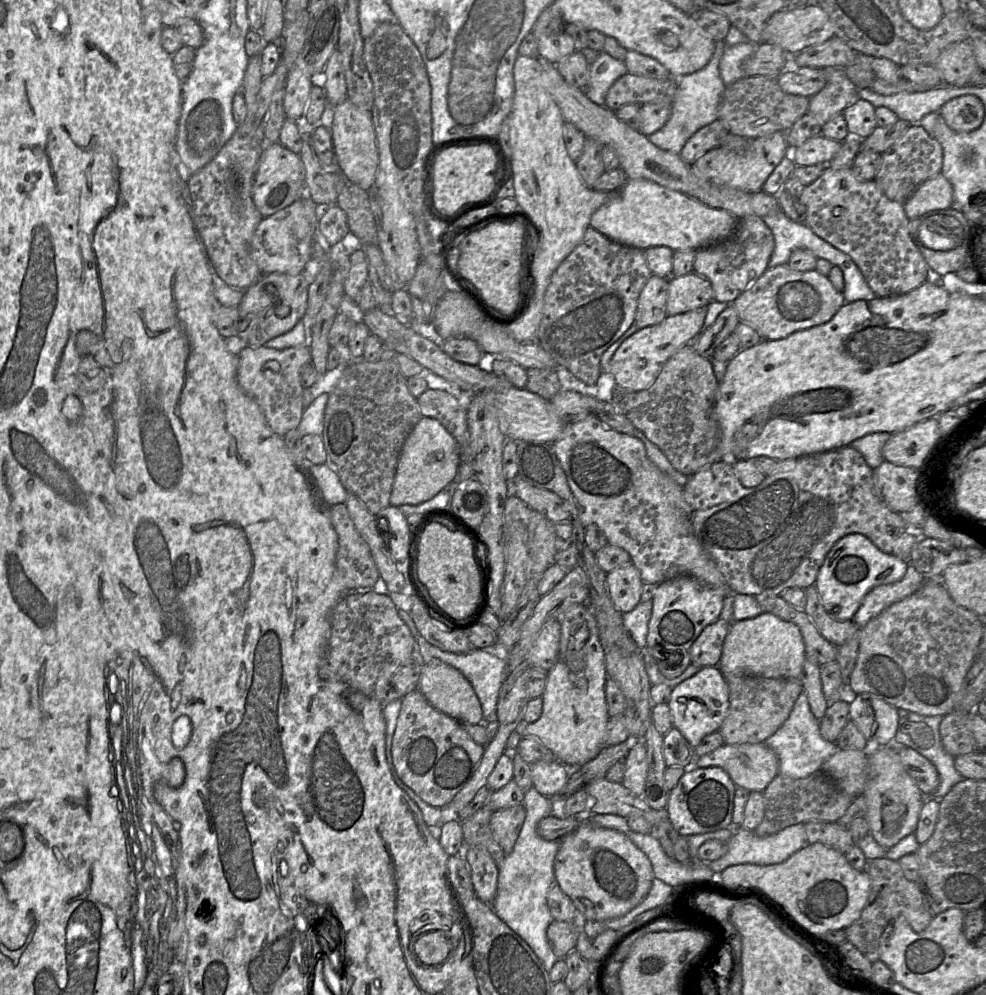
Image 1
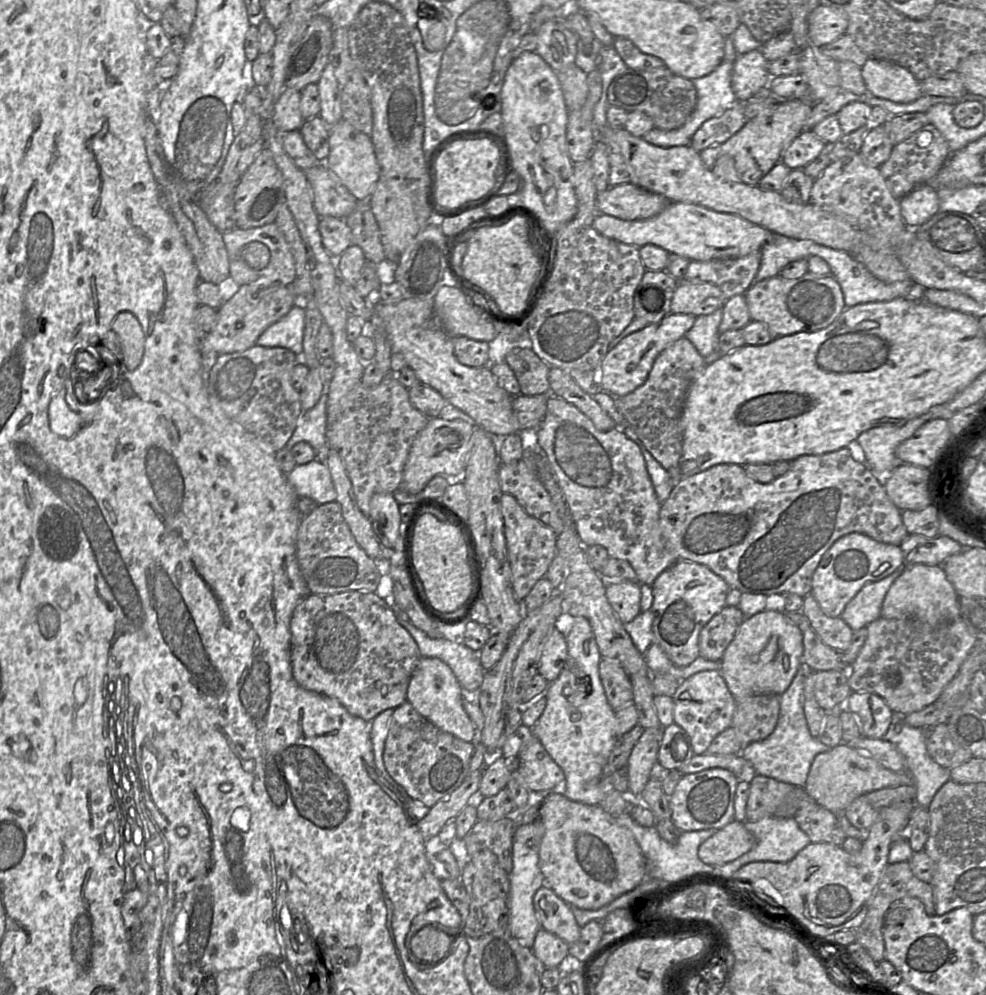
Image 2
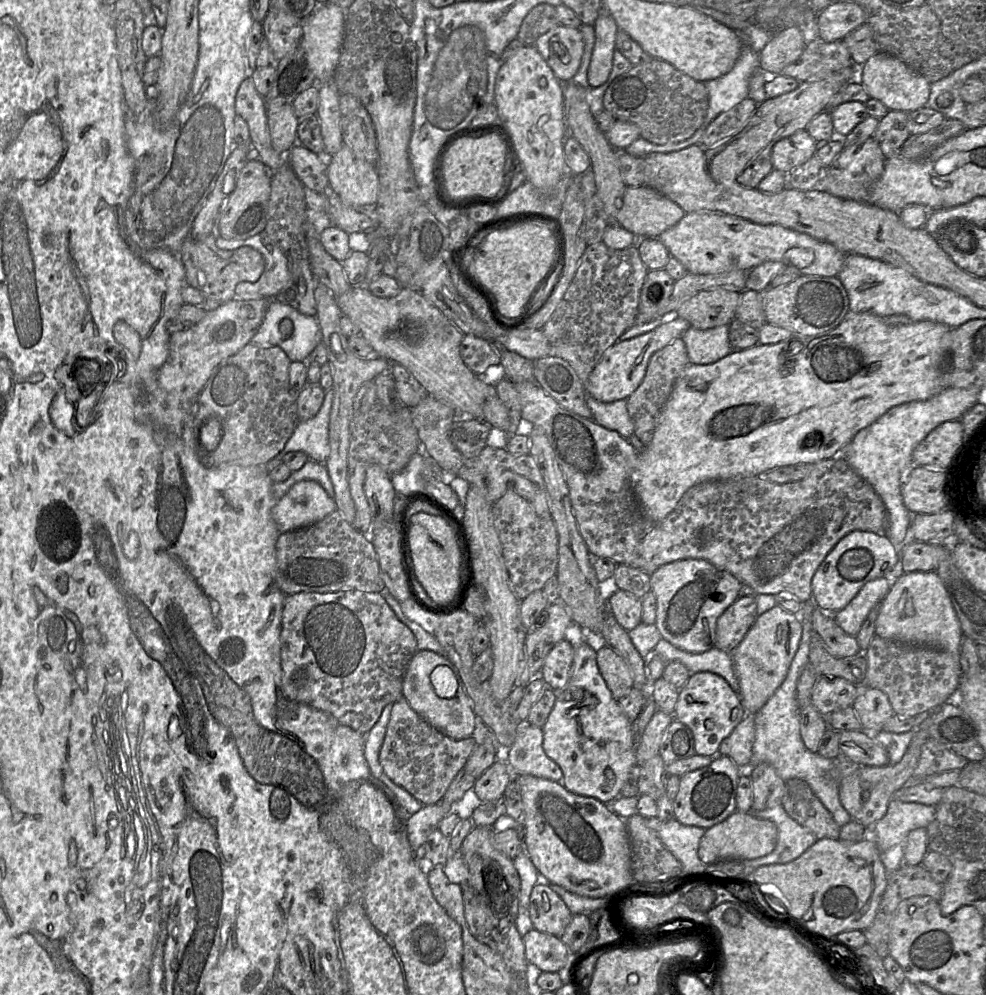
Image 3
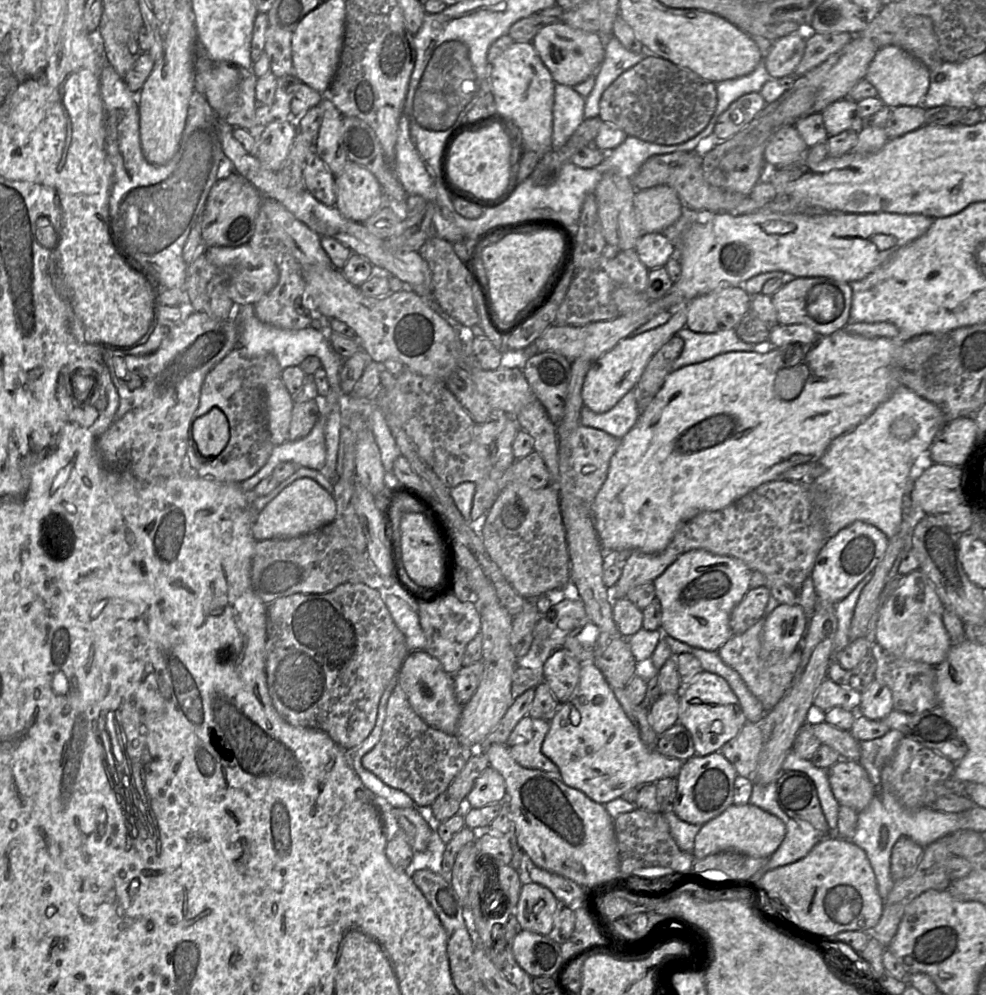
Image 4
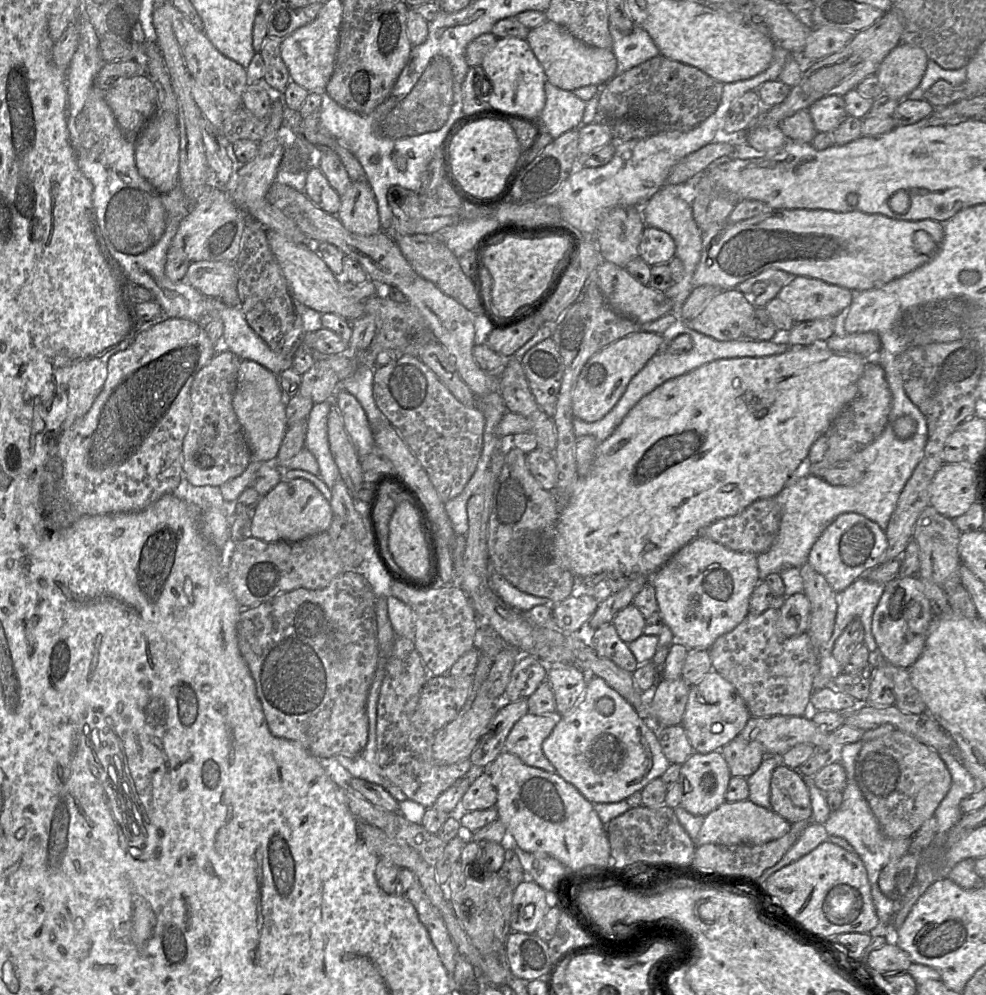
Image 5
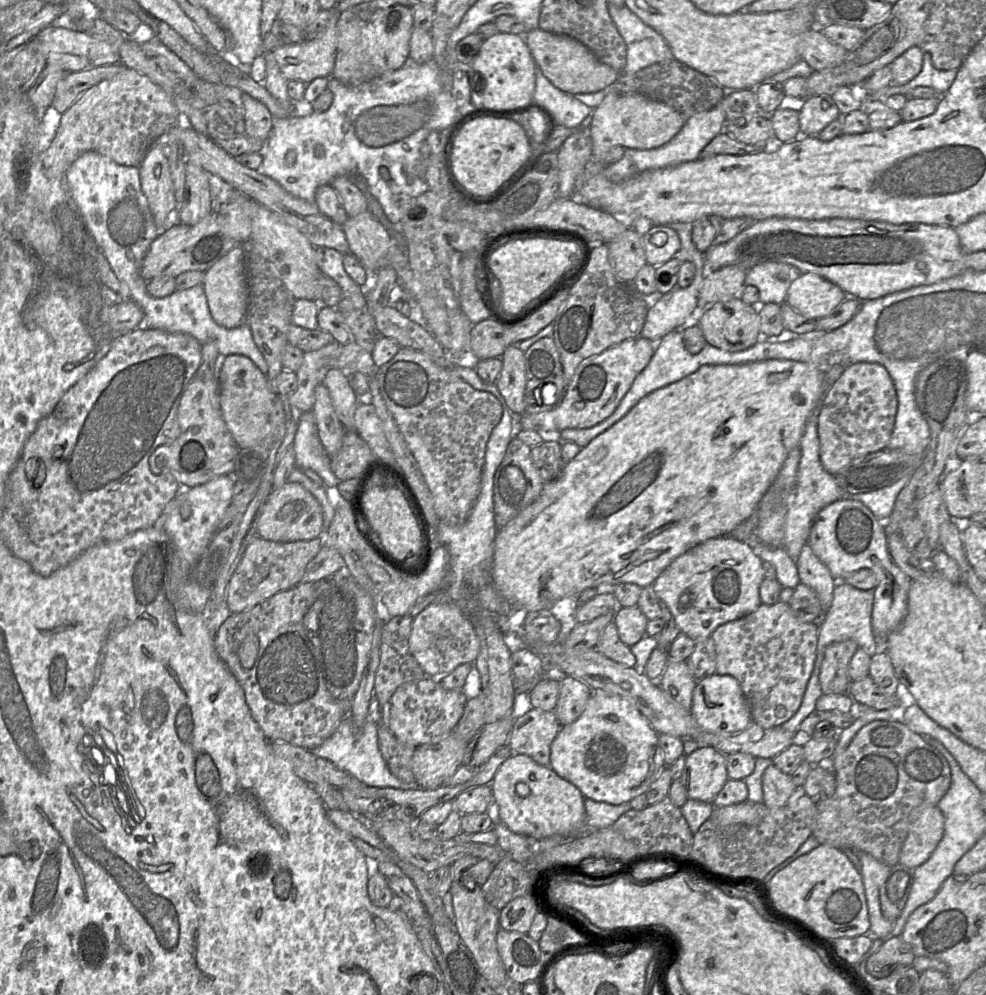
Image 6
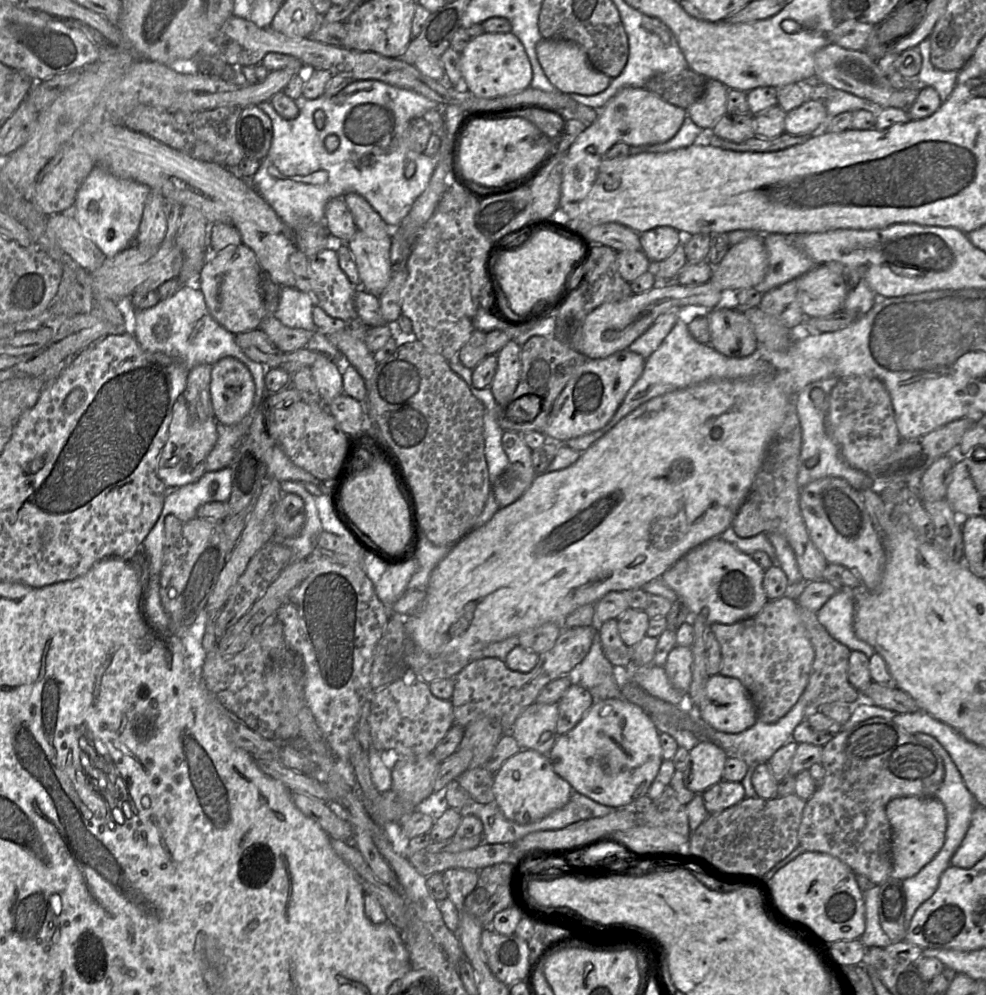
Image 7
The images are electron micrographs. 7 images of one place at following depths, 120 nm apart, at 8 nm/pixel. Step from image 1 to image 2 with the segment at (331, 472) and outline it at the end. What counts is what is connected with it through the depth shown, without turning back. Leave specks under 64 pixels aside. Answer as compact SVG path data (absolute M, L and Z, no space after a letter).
M323 458L297 465L287 474L287 480L299 498L311 498L319 505L336 501L331 473Z

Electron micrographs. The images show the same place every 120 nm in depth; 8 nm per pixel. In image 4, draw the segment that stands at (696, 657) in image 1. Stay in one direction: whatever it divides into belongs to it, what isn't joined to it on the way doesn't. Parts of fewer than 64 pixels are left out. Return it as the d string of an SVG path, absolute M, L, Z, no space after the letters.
M767 586L750 589L742 601L733 609L730 616L730 627L733 635L746 632L759 620L764 619L765 608L771 597Z

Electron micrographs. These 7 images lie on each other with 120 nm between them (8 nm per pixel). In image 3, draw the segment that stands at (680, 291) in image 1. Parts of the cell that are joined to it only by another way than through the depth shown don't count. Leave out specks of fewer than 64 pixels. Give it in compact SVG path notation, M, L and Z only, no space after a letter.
M724 288L703 290L684 301L676 310L677 316L687 320L691 327L705 330L721 325L730 325L736 316L736 310L740 302L740 293Z

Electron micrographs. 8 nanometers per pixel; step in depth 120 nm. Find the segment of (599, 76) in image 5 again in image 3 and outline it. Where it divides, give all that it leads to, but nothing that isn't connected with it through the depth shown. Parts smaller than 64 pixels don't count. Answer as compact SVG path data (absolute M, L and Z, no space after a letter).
M559 25L540 36L533 46L560 82L573 80L584 53L580 29Z

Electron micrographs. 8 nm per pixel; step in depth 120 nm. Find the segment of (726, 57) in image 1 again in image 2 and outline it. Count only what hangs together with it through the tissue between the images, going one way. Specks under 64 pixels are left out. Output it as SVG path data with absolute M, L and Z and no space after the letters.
M761 47L737 54L731 76L731 86L737 101L746 101L767 87L771 78L767 63Z

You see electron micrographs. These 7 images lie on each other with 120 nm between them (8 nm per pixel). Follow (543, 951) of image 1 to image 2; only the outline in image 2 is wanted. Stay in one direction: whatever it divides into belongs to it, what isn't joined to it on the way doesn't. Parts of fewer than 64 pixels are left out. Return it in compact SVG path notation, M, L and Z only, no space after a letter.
M515 839L512 846L512 870L508 874L510 890L508 893L508 931L511 936L517 939L522 945L532 948L536 933L540 929L536 917L533 897L542 886L545 879L539 867L539 854L537 848L530 848Z

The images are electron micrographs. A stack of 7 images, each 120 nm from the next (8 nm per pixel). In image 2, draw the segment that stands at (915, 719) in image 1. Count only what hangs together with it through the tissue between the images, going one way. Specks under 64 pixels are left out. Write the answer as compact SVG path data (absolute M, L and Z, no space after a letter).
M893 712L891 724L885 733L883 740L896 745L906 762L906 771L913 778L916 788L916 806L928 808L937 791L950 780L950 769L936 763L929 755L926 741L933 727L912 727L905 722L905 714Z

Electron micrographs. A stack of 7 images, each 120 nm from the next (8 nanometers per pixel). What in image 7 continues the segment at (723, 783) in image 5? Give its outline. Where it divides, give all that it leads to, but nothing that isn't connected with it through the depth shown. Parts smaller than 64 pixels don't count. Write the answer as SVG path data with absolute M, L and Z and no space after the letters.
M701 739L689 751L688 763L683 772L685 786L696 794L702 794L723 780L727 758L724 749L708 739Z

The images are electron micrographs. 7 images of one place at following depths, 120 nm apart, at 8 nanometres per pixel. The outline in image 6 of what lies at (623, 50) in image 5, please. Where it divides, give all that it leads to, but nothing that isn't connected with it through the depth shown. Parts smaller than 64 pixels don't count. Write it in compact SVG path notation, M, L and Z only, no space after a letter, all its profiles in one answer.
M608 3L608 10L627 46L626 64L620 75L632 75L652 64L675 59L665 39L626 5Z

